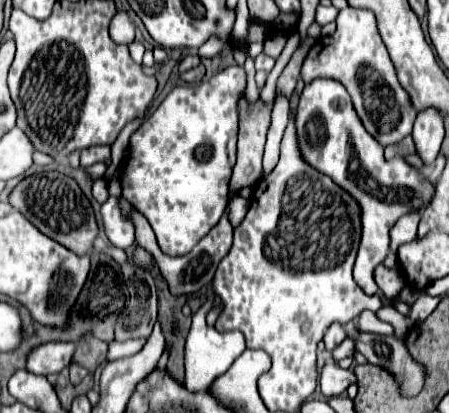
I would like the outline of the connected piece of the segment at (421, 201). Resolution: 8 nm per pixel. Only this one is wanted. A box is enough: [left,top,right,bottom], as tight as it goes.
[295,79,433,295]

